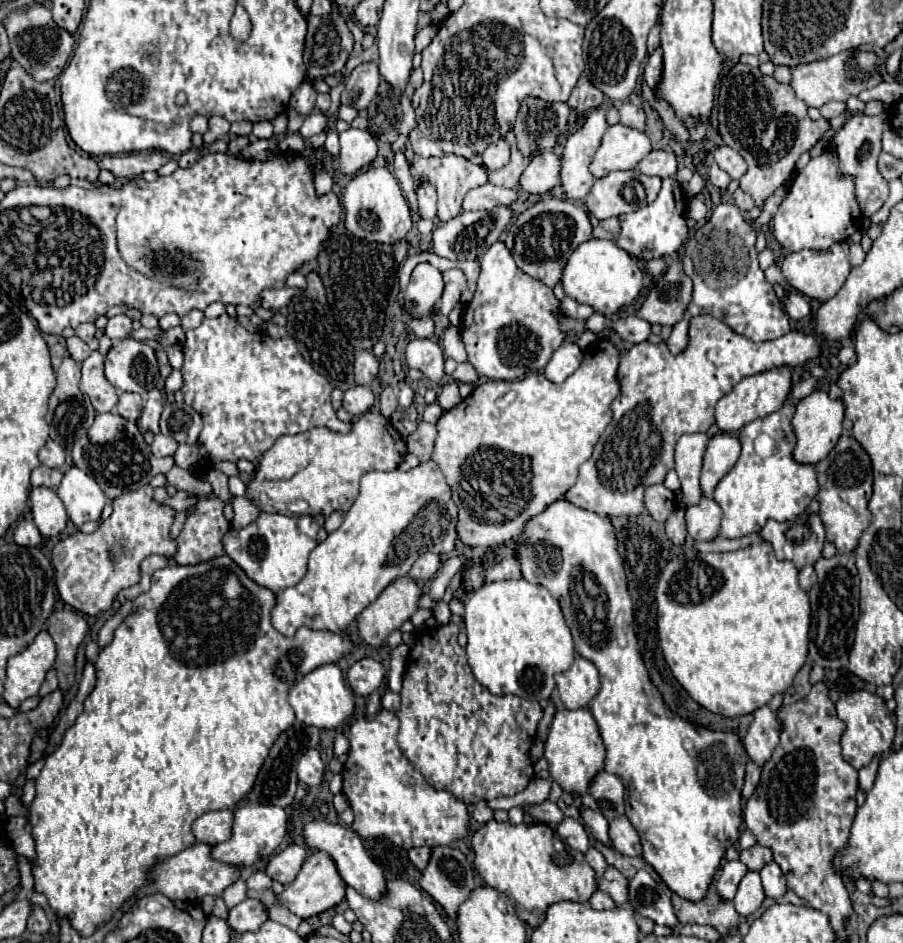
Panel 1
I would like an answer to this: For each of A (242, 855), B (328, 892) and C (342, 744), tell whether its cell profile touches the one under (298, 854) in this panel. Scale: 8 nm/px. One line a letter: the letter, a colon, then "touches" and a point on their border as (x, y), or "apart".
A: touches (276, 851)
B: touches (298, 871)
C: apart

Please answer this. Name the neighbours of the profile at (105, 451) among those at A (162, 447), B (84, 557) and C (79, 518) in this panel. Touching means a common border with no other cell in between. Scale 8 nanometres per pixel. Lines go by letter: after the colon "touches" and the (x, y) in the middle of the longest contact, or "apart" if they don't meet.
A: touches (155, 455)
B: touches (130, 491)
C: touches (91, 477)

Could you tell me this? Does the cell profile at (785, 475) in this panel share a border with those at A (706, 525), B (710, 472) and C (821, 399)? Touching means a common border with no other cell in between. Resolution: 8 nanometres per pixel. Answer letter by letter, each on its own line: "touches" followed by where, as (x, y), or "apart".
A: touches (722, 514)
B: touches (725, 474)
C: touches (800, 461)

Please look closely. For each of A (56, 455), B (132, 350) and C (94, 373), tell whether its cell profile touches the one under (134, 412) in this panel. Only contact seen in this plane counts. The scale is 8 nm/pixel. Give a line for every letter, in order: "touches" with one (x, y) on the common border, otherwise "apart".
A: apart
B: touches (133, 392)
C: touches (117, 402)

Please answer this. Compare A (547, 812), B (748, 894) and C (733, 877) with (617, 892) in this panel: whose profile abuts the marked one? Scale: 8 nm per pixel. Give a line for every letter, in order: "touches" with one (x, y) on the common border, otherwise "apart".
A: apart
B: apart
C: apart

